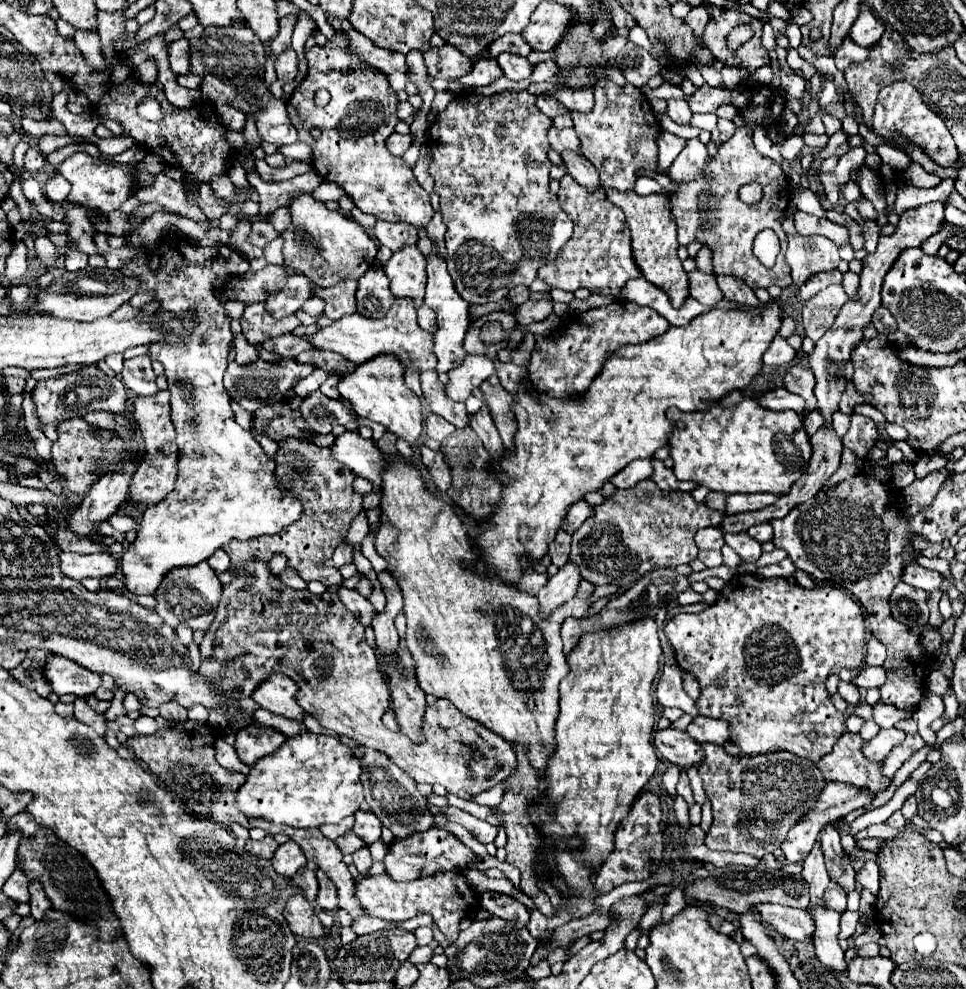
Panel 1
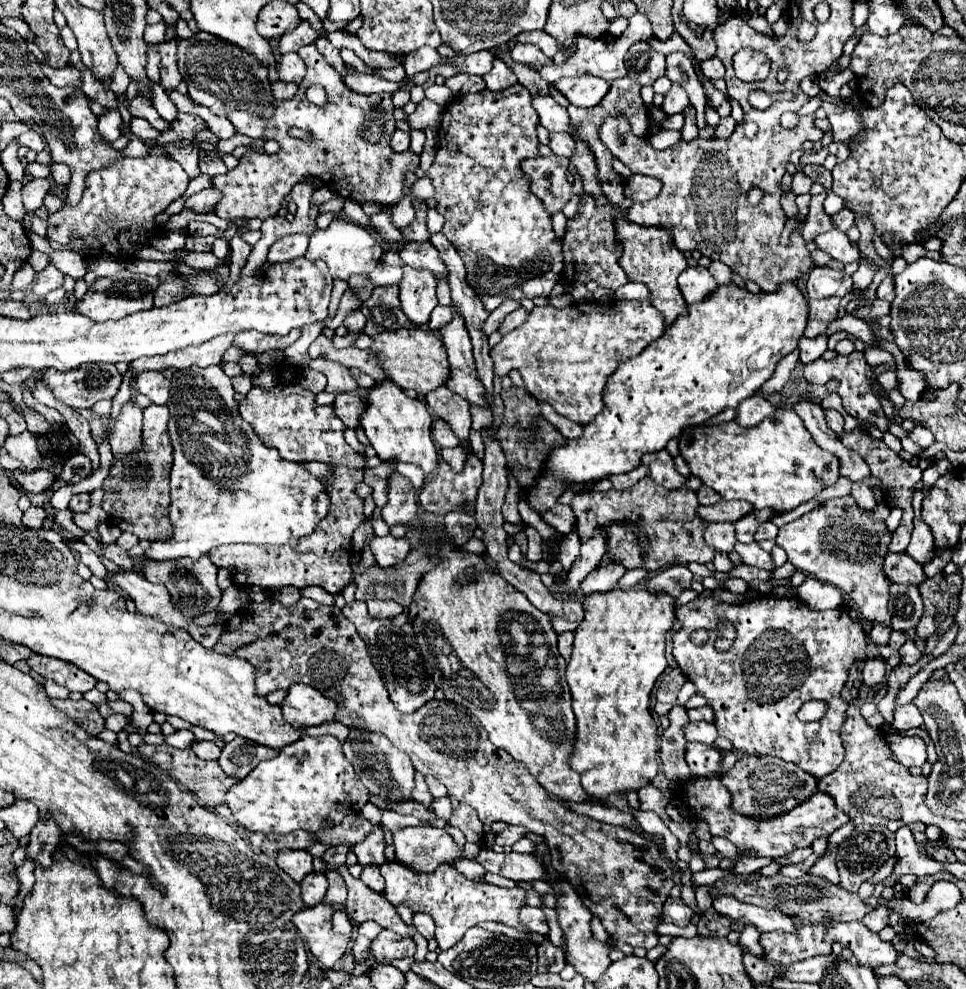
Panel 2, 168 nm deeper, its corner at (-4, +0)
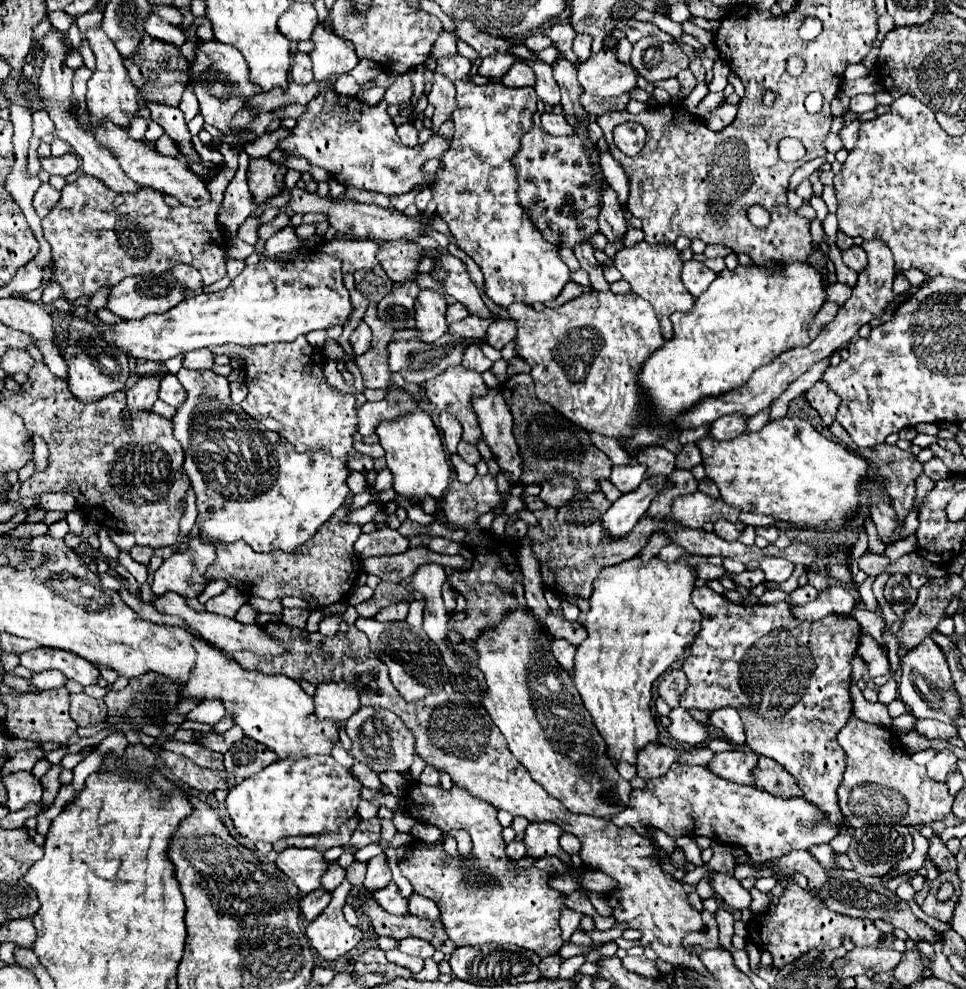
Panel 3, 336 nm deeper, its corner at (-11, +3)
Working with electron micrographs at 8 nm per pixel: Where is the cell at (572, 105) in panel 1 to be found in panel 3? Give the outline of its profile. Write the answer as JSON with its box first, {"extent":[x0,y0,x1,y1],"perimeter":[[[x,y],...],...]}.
{"extent":[578,50,638,96],"perimeter":[[[600,50],[578,66],[578,82],[584,92],[594,96],[620,96],[638,84],[638,76],[630,64],[616,58],[614,50]]]}

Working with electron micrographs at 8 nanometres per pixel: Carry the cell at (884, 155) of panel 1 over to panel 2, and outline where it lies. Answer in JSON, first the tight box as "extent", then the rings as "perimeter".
{"extent":[827,107,861,141],"perimeter":[[[861,107],[847,109],[843,113],[833,113],[827,117],[833,129],[833,139],[845,141],[847,137],[855,137],[861,131]]]}

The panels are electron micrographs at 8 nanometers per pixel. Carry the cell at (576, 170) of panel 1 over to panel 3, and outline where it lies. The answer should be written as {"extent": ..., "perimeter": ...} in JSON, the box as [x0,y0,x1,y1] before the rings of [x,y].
{"extent":[542,112,574,136],"perimeter":[[[544,112],[544,114],[542,114],[542,128],[544,128],[546,132],[550,132],[552,136],[570,136],[570,134],[574,134],[574,130],[566,124],[564,114]]]}

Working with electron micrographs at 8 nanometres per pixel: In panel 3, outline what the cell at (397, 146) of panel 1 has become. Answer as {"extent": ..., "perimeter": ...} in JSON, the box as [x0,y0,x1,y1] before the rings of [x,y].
{"extent":[398,122,418,146],"perimeter":[[[410,122],[398,126],[398,136],[400,136],[402,144],[406,144],[406,146],[416,146],[418,144],[418,130]]]}

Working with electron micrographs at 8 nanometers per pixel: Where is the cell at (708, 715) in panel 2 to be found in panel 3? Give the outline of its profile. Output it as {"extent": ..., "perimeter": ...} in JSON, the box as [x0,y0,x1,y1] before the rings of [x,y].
{"extent":[710,708,744,746],"perimeter":[[[722,708],[712,712],[710,716],[710,724],[720,728],[726,738],[736,744],[736,746],[744,746],[744,730],[742,730],[742,720],[738,716],[738,712],[734,712],[732,708]]]}

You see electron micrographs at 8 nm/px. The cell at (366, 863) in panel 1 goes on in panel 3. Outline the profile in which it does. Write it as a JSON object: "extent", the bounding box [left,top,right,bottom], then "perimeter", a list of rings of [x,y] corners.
{"extent":[374,882,410,916],"perimeter":[[[390,882],[386,888],[378,890],[374,894],[374,900],[390,914],[396,914],[396,916],[408,916],[410,914],[408,902],[406,902],[406,898],[402,898],[402,894],[394,882]]]}

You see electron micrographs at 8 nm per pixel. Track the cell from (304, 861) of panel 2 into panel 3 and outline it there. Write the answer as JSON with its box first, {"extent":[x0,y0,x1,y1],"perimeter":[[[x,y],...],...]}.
{"extent":[276,848,328,894],"perimeter":[[[286,848],[278,854],[276,866],[298,886],[302,894],[310,894],[320,888],[320,878],[324,876],[328,864],[322,852],[312,848]]]}

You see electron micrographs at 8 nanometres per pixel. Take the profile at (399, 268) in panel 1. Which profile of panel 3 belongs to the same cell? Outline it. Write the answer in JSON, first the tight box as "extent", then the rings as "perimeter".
{"extent":[416,290,448,344],"perimeter":[[[420,290],[416,298],[416,330],[420,332],[418,340],[432,344],[448,332],[448,322],[444,320],[446,300],[434,290]]]}

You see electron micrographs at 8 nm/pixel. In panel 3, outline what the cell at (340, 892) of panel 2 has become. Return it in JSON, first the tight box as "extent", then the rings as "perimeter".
{"extent":[346,860,368,888],"perimeter":[[[354,860],[354,862],[348,866],[348,870],[346,870],[346,878],[348,878],[356,888],[360,888],[362,882],[364,882],[366,864],[368,864],[368,862],[358,862],[358,860]]]}

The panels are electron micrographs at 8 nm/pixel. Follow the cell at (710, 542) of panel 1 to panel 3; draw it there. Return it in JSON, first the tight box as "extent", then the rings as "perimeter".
{"extent":[714,520,744,542],"perimeter":[[[718,520],[718,522],[714,524],[714,534],[718,534],[720,538],[724,538],[724,540],[728,540],[728,542],[734,542],[734,540],[738,540],[742,528],[744,528],[744,524],[740,524],[740,522],[732,524],[732,522],[728,522],[728,520]]]}

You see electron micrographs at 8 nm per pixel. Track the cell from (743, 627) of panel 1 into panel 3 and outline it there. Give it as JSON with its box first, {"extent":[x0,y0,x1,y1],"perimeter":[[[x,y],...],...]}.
{"extent":[680,586,858,834],"perimeter":[[[708,586],[694,588],[692,604],[702,614],[702,630],[690,644],[690,656],[682,664],[688,684],[680,696],[680,706],[686,710],[698,708],[708,714],[720,708],[738,710],[744,722],[746,746],[758,756],[768,756],[782,764],[796,778],[804,798],[814,804],[834,828],[838,828],[838,834],[848,834],[850,826],[844,820],[836,798],[836,788],[840,786],[846,768],[846,752],[838,746],[836,736],[852,714],[850,660],[858,648],[858,622],[846,614],[830,614],[820,622],[800,622],[790,614],[786,602],[752,606],[734,604]]]}

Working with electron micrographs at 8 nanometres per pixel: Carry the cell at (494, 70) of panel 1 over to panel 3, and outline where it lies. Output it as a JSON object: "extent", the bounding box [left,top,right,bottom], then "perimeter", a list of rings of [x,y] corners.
{"extent":[502,62,536,88],"perimeter":[[[516,62],[508,70],[508,74],[502,78],[502,82],[506,86],[510,86],[510,88],[524,88],[524,86],[534,86],[536,84],[536,76],[524,62]]]}

